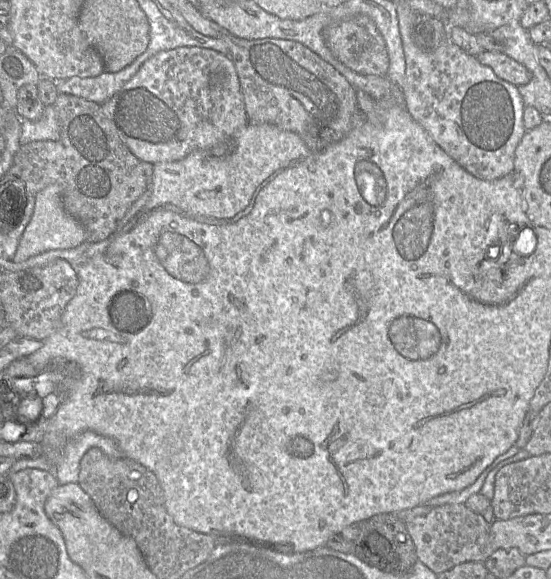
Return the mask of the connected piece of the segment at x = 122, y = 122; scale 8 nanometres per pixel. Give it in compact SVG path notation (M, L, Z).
M197 46L156 53L101 107L129 150L152 164L178 161L195 150L224 144L249 121L232 59Z

